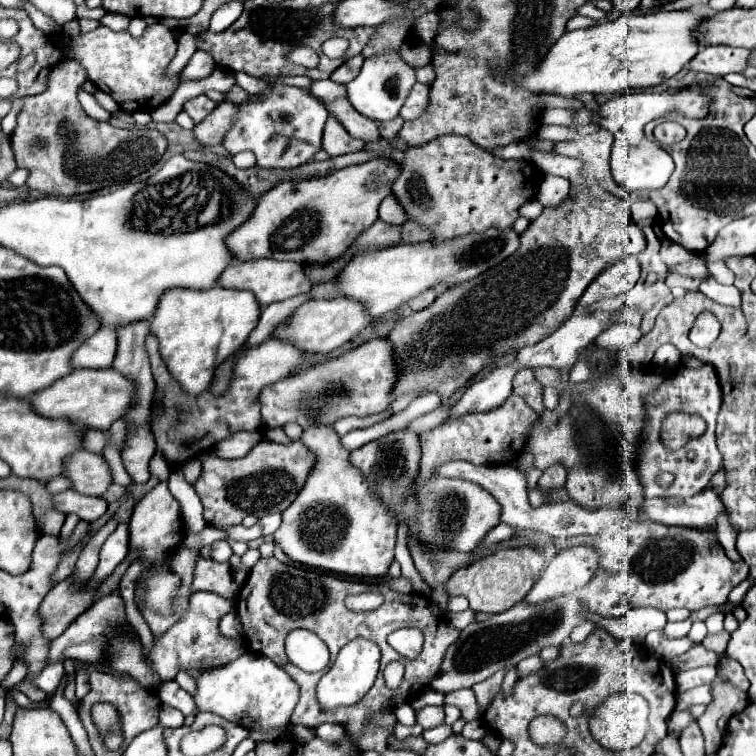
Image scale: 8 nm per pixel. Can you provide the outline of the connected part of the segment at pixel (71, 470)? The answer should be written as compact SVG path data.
M79 450L65 460L65 476L73 480L73 488L79 494L101 496L113 484L111 468L103 454Z

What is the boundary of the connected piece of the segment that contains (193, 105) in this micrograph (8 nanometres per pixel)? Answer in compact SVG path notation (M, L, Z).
M197 96L185 104L185 112L189 114L195 124L201 122L209 113L213 112L217 103L207 96Z

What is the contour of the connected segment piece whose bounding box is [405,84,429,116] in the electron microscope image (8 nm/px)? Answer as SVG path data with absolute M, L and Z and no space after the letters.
M415 84L413 90L409 92L409 98L405 100L405 104L419 104L419 116L421 116L429 104L429 86Z

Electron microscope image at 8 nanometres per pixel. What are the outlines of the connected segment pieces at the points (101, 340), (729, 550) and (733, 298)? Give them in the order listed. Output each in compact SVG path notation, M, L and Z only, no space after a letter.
M97 330L75 354L75 368L109 368L117 354L117 332L115 330Z
M721 512L717 516L717 522L715 522L715 534L717 534L717 540L721 542L725 554L731 558L731 560L741 560L737 548L735 548L735 538L737 538L737 528L731 524L731 520L727 518L727 512Z
M707 278L701 282L699 290L711 298L713 302L717 304L723 304L723 306L739 306L741 304L741 292L735 288L734 285L723 286L719 282L715 282L715 278Z

